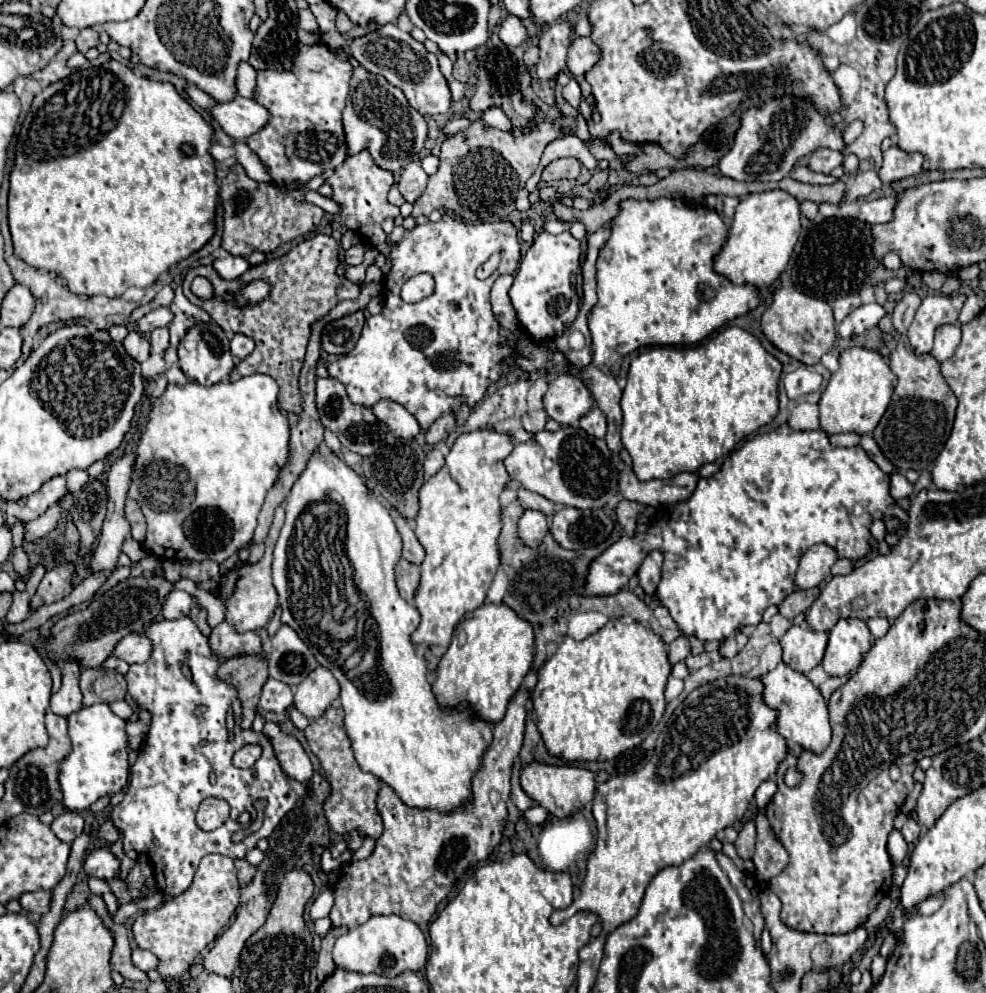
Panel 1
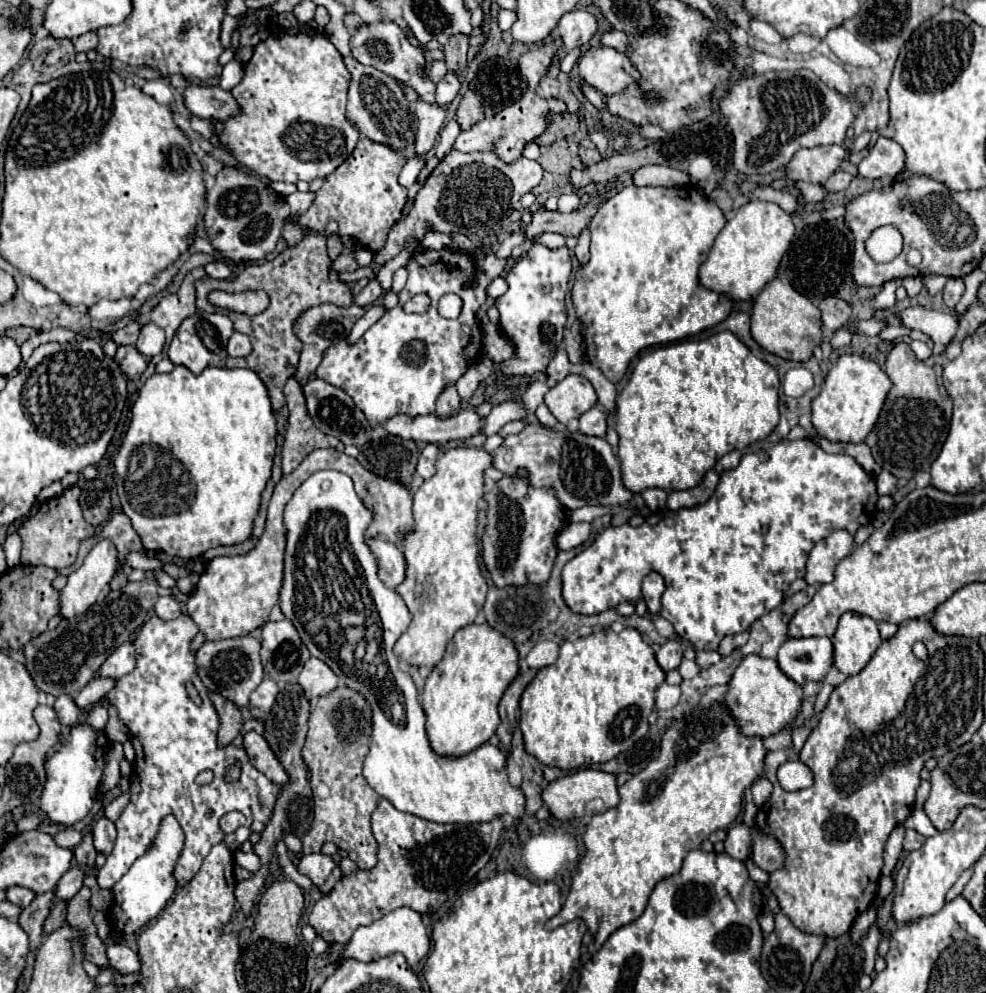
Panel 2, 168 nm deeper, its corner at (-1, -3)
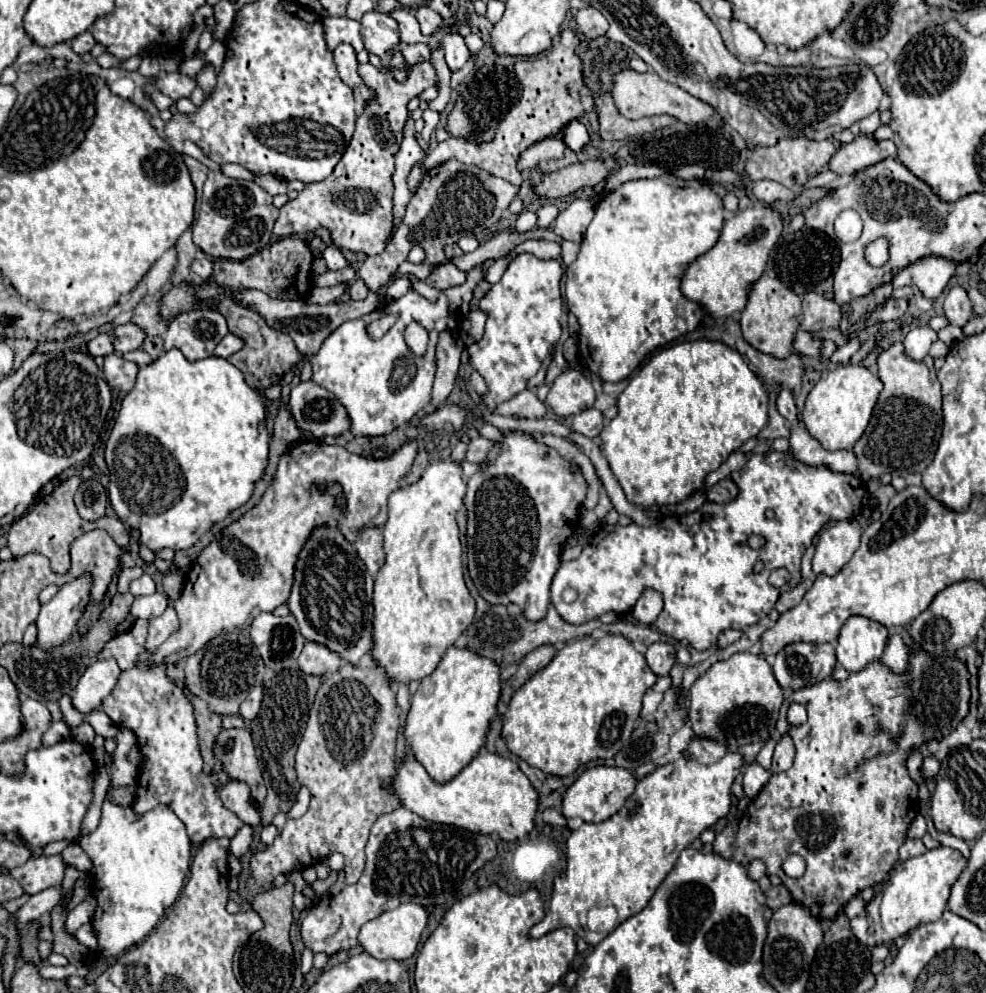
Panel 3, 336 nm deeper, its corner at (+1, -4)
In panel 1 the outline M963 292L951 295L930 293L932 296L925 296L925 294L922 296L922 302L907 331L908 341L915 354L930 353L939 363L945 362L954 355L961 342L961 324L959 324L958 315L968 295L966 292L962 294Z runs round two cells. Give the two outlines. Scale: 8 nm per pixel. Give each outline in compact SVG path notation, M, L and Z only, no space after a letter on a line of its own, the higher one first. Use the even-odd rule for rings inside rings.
M963 292L951 295L930 293L932 296L922 296L922 302L907 331L908 341L915 354L931 352L938 325L959 323L958 315L968 295L966 292L962 294Z
M944 324L936 328L933 348L930 354L942 363L950 359L961 342L961 324Z

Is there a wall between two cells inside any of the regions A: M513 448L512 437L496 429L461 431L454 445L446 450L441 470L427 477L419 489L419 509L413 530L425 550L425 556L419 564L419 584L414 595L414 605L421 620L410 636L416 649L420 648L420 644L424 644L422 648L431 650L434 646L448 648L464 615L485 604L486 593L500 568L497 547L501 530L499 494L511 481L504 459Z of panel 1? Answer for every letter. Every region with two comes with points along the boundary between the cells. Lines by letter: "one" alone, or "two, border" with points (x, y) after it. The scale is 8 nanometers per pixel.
A: one

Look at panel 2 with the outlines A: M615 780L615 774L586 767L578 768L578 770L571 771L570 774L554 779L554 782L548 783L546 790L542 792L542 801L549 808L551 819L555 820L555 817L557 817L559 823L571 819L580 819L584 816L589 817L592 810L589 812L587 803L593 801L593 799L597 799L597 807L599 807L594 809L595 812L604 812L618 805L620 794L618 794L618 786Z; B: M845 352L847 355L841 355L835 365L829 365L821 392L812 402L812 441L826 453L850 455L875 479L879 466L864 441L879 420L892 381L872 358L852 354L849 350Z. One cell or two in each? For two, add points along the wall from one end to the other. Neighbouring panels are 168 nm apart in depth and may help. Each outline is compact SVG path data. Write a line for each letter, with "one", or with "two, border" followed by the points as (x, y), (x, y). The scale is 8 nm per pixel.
A: one
B: two, border (813, 433), (831, 441), (863, 442)

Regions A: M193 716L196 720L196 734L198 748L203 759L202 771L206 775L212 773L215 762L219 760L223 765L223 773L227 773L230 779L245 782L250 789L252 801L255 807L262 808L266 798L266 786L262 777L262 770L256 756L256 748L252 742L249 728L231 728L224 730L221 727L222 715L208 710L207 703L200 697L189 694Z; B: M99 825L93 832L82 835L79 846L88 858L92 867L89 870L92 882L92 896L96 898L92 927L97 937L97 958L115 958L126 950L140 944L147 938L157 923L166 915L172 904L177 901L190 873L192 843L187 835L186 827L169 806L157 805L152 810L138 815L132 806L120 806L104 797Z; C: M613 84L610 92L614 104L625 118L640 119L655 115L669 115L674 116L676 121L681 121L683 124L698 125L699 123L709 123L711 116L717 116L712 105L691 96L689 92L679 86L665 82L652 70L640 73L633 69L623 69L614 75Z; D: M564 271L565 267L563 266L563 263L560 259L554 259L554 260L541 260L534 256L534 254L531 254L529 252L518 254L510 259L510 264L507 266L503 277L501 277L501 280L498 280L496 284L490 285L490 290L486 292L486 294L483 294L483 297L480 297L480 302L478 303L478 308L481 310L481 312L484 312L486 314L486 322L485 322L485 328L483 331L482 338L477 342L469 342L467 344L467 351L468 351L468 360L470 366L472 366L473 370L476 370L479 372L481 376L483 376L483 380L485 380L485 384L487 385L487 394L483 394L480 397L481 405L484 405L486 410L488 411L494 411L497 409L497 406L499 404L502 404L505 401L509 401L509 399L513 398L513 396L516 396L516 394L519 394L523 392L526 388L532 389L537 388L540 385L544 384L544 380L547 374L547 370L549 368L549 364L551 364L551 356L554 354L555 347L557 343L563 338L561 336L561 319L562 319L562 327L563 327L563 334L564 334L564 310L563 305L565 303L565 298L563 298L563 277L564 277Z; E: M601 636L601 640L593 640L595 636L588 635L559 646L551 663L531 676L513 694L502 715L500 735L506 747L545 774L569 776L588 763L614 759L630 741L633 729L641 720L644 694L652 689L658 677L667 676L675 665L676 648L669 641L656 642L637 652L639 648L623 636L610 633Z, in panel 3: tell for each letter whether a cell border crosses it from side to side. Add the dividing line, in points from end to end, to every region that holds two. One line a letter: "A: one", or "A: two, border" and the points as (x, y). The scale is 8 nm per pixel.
A: two, border (221, 728), (211, 746), (211, 751), (216, 760)
B: one
C: one
D: one
E: two, border (643, 651), (644, 660), (648, 667), (658, 676)

